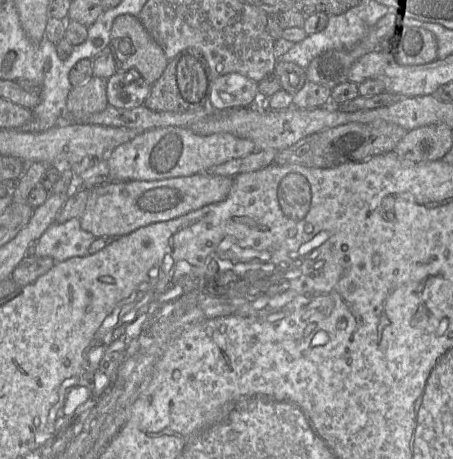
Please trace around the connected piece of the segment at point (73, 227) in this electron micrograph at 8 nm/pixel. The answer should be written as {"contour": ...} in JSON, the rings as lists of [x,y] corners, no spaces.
{"contour":[[[80,220],[54,223],[36,241],[36,257],[50,257],[56,263],[87,255],[96,237],[81,228]]]}

